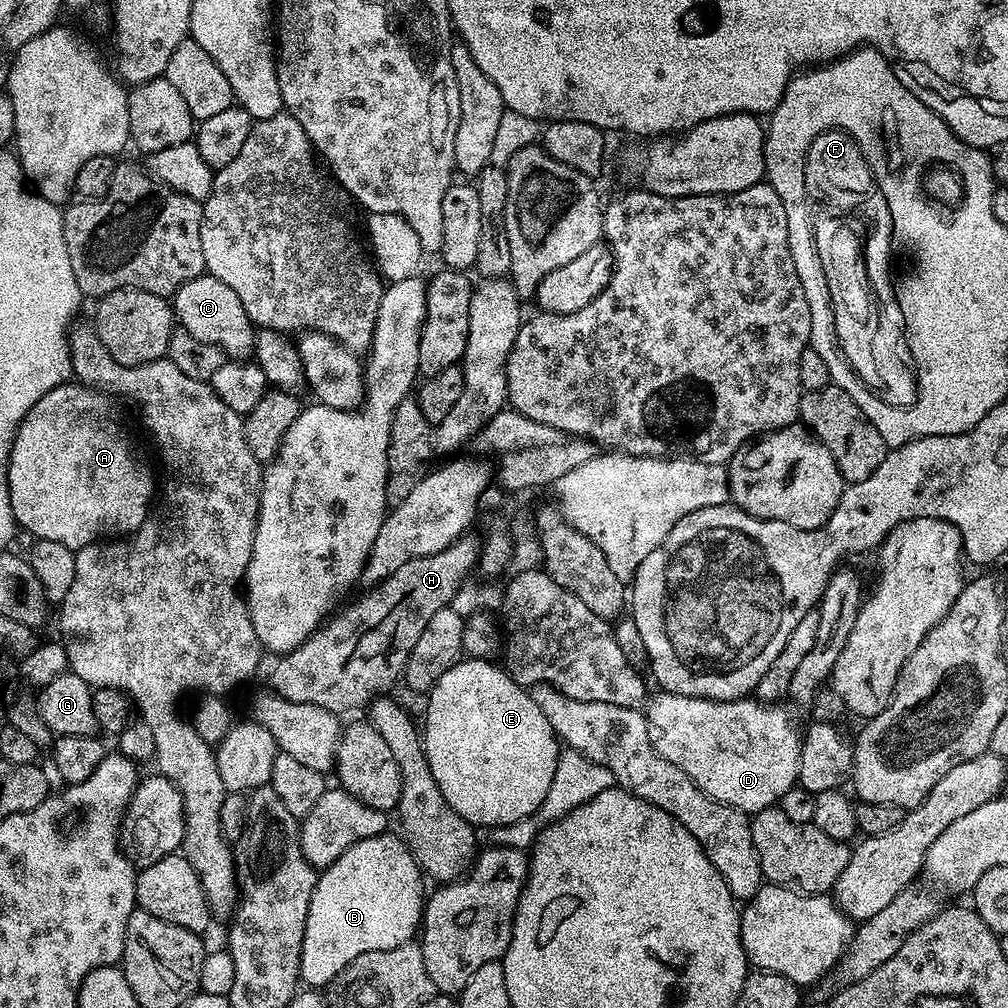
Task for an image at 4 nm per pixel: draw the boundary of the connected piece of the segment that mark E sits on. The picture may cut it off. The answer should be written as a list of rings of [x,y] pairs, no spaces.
[[[464,658],[438,678],[426,699],[428,713],[424,724],[422,720],[424,753],[438,790],[442,790],[442,798],[450,802],[452,809],[467,824],[486,830],[534,815],[550,789],[562,744],[550,722],[546,722],[546,714],[538,710],[531,691],[511,680],[503,667],[491,659]]]

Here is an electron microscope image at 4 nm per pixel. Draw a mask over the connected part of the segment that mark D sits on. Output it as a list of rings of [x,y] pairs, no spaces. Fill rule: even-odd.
[[[663,690],[657,693],[646,704],[648,727],[654,733],[654,750],[658,750],[666,762],[674,762],[674,766],[678,766],[678,770],[689,776],[694,786],[701,788],[707,796],[745,814],[755,814],[779,805],[782,794],[797,787],[802,732],[799,727],[796,729],[791,714],[780,708],[784,706],[765,704],[755,698],[707,700]]]

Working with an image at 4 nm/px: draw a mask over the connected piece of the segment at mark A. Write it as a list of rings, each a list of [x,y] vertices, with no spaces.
[[[65,382],[58,385],[54,390],[42,394],[34,406],[22,418],[22,422],[16,431],[16,437],[10,450],[8,459],[8,489],[10,490],[10,510],[14,514],[17,525],[23,531],[30,533],[36,540],[49,540],[50,542],[62,542],[62,546],[73,550],[84,548],[88,544],[97,543],[101,538],[124,538],[129,534],[138,531],[142,522],[148,519],[150,509],[154,504],[154,480],[148,473],[148,468],[132,453],[132,440],[120,421],[120,412],[116,409],[117,401],[107,392],[98,388],[89,388],[87,384],[79,382]]]

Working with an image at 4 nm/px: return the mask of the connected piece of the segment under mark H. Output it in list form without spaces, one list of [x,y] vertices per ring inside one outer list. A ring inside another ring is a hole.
[[[465,534],[438,554],[414,558],[406,562],[406,566],[398,566],[398,570],[394,570],[394,574],[390,574],[383,582],[369,587],[368,593],[361,600],[354,601],[340,613],[337,611],[327,623],[308,637],[306,643],[292,652],[283,653],[277,659],[280,661],[272,668],[271,691],[290,702],[322,706],[322,710],[337,714],[345,714],[351,708],[363,709],[373,698],[387,693],[388,687],[403,677],[410,650],[414,650],[414,645],[422,635],[422,630],[426,630],[430,618],[434,618],[438,610],[449,607],[456,597],[456,591],[464,587],[469,579],[468,571],[477,565],[481,547],[479,539],[475,540],[472,534]]]

